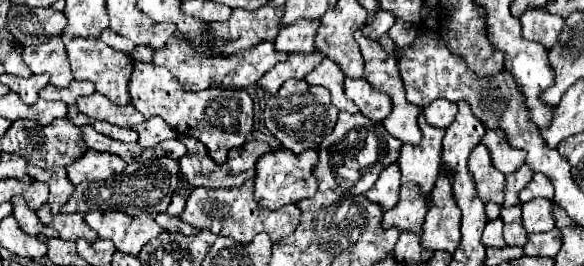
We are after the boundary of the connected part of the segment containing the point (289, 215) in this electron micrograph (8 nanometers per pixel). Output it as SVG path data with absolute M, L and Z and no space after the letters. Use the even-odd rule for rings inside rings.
M247 180L243 186L235 186L235 188L215 188L215 190L193 188L187 200L187 208L181 214L181 220L195 226L197 230L209 230L217 236L229 236L237 242L251 242L253 236L259 232L267 232L271 240L277 242L289 236L299 226L299 218L301 212L295 204L283 206L275 212L259 206L253 198L253 180Z

